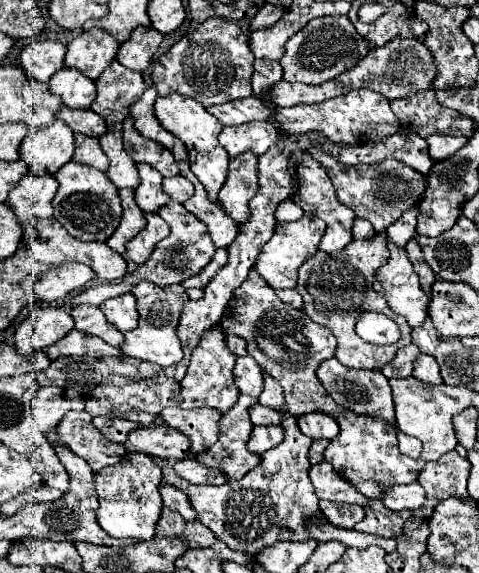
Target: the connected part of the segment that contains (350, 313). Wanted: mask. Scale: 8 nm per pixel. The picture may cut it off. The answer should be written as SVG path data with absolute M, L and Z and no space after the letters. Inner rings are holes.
M383 232L383 234L377 234L377 238L371 242L353 240L351 244L347 244L343 250L339 250L335 254L327 254L327 252L319 250L299 268L297 290L305 300L303 312L313 322L317 322L333 332L333 336L337 338L335 358L347 368L383 370L383 366L393 362L397 348L405 346L407 336L411 336L411 326L407 326L407 320L401 314L395 314L387 306L385 298L381 298L373 290L375 272L379 270L379 266L383 266L383 262L387 262L387 258L389 258L389 250L387 250L385 232ZM363 312L381 312L381 314L389 316L391 320L395 320L401 330L399 342L395 342L393 346L375 346L375 344L369 344L363 338L359 338L355 332L355 322Z

